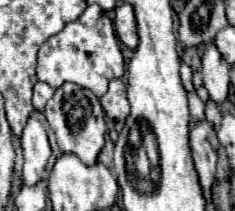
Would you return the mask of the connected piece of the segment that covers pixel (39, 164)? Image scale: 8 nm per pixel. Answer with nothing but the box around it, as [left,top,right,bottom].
[21,118,51,186]

